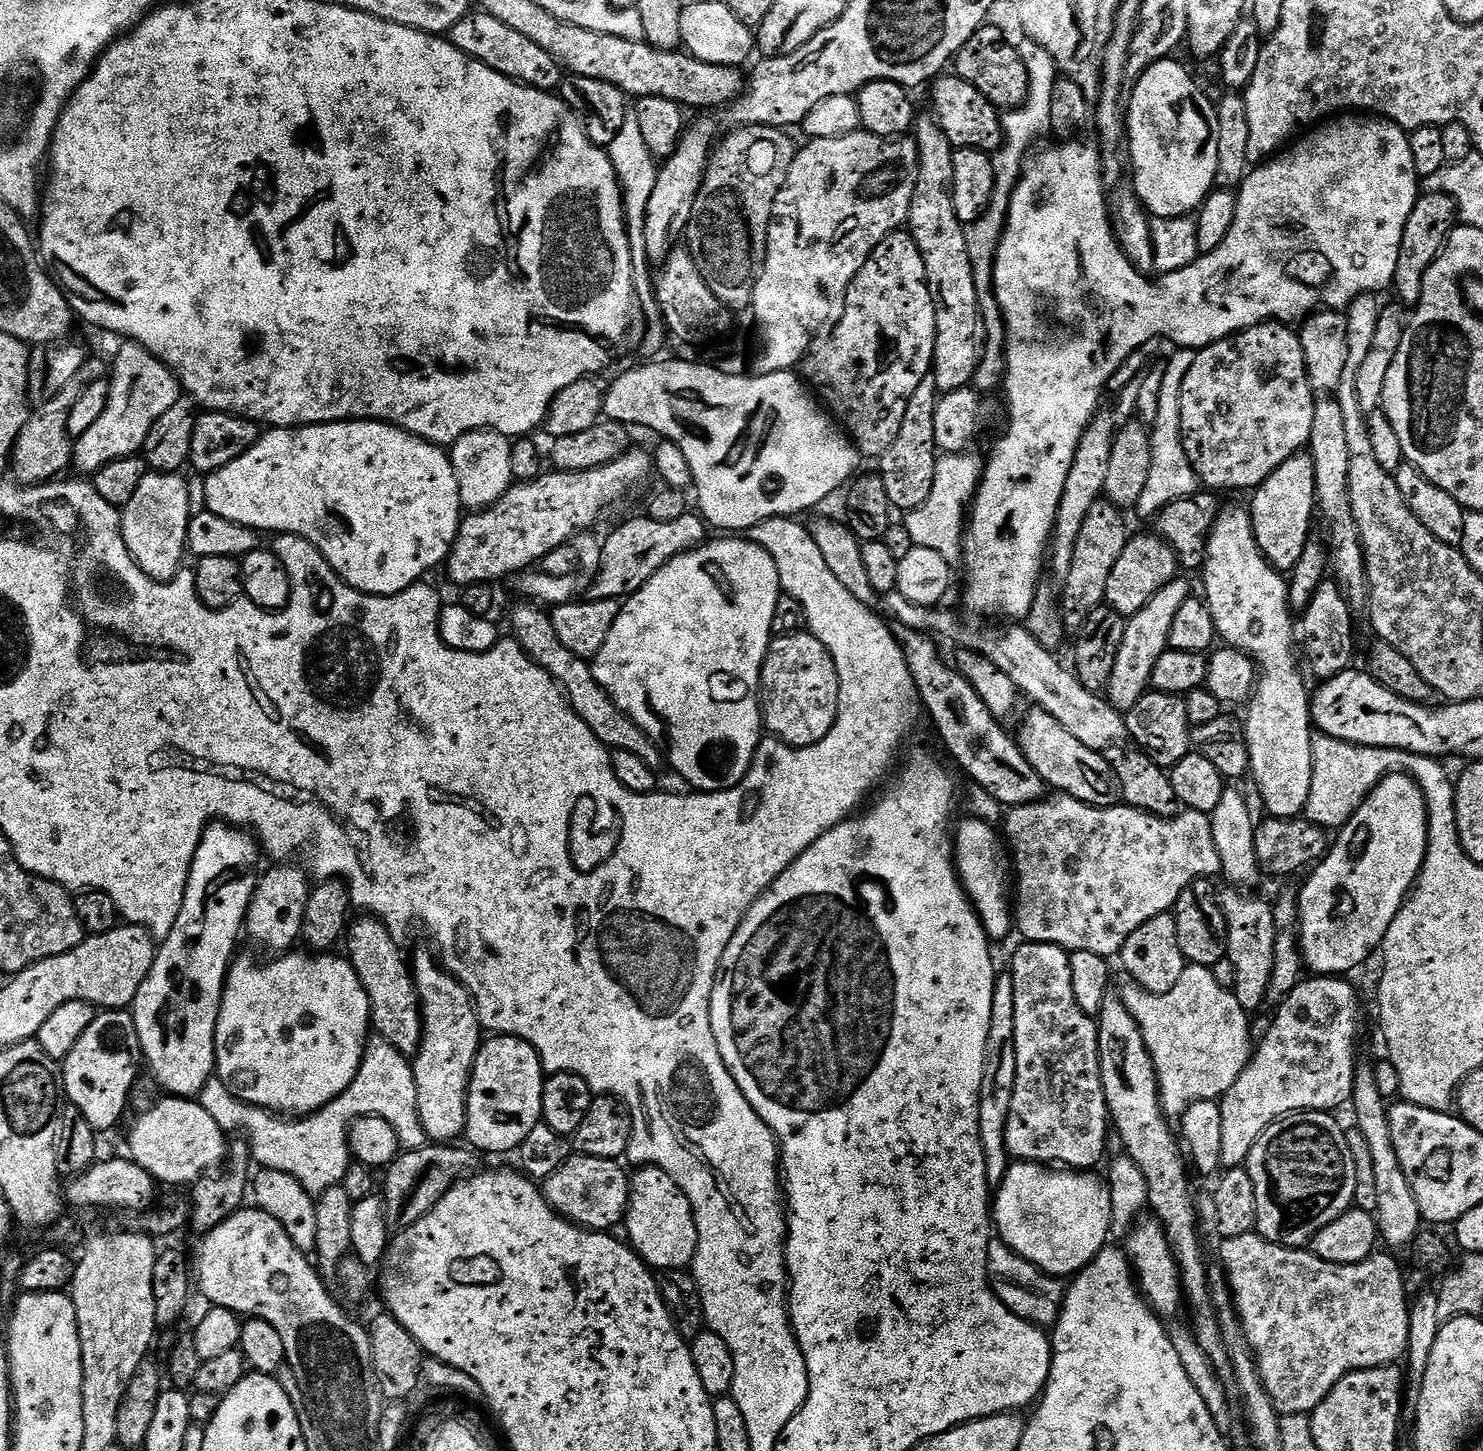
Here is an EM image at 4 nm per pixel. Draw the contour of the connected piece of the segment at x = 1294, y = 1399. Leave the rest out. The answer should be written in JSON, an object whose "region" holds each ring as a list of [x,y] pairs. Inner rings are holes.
{"region":[[[1259,1234],[1229,1236],[1223,1243],[1218,1260],[1228,1281],[1236,1314],[1240,1317],[1240,1326],[1244,1330],[1245,1341],[1254,1353],[1258,1375],[1277,1413],[1285,1416],[1310,1414],[1326,1399],[1330,1390],[1334,1390],[1334,1386],[1343,1376],[1349,1376],[1351,1372],[1361,1372],[1364,1368],[1383,1368],[1395,1365],[1398,1361],[1396,1359],[1399,1356],[1401,1359],[1407,1353],[1410,1300],[1404,1297],[1404,1276],[1400,1273],[1394,1257],[1373,1254],[1357,1264],[1335,1264],[1318,1258],[1312,1251],[1304,1248],[1283,1248],[1280,1244],[1271,1244]]]}

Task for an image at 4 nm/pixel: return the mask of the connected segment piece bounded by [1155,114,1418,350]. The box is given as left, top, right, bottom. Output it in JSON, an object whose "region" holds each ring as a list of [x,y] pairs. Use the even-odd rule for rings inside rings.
{"region":[[[1340,114],[1313,127],[1307,134],[1301,135],[1291,146],[1285,147],[1279,154],[1273,155],[1271,158],[1265,159],[1259,166],[1253,167],[1238,189],[1236,217],[1230,226],[1230,234],[1226,234],[1222,246],[1218,246],[1212,252],[1203,253],[1184,269],[1161,275],[1155,281],[1156,301],[1160,303],[1162,310],[1160,316],[1164,320],[1160,329],[1163,332],[1172,332],[1171,343],[1180,350],[1207,348],[1209,344],[1224,340],[1227,336],[1234,336],[1238,332],[1245,332],[1246,329],[1252,328],[1256,324],[1293,322],[1292,320],[1300,322],[1309,314],[1315,313],[1321,305],[1348,306],[1364,293],[1376,294],[1380,292],[1379,288],[1389,287],[1394,278],[1394,266],[1398,266],[1398,250],[1402,246],[1402,230],[1406,230],[1406,218],[1410,218],[1410,210],[1414,210],[1418,199],[1418,177],[1414,166],[1414,154],[1410,154],[1408,138],[1409,133],[1390,120],[1377,118],[1372,114]],[[1176,292],[1189,292],[1192,295],[1188,300],[1188,309],[1184,312],[1188,324],[1172,321],[1180,316],[1180,296]],[[1196,296],[1213,296],[1214,299],[1220,301],[1217,302],[1216,308],[1209,310],[1208,316],[1204,316],[1203,310],[1200,309],[1200,300]]]}

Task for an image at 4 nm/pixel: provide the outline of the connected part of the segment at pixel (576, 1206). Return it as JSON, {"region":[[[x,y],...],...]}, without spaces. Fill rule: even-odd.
{"region":[[[573,1155],[573,1160],[565,1159],[556,1172],[543,1181],[542,1191],[549,1206],[560,1213],[565,1220],[593,1232],[612,1230],[615,1224],[623,1221],[628,1211],[628,1194],[630,1191],[629,1173],[624,1173],[621,1166],[614,1160],[599,1160],[593,1156]]]}

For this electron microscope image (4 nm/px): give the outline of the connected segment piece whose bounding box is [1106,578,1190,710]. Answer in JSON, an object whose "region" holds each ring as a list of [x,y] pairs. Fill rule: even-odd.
{"region":[[[1177,578],[1162,590],[1158,590],[1158,594],[1150,598],[1146,607],[1127,621],[1125,636],[1106,687],[1106,696],[1113,708],[1127,710],[1134,707],[1138,698],[1142,698],[1149,689],[1154,662],[1158,662],[1158,658],[1168,648],[1168,635],[1170,625],[1174,622],[1174,614],[1178,614],[1182,602],[1189,599],[1187,582],[1183,578]]]}

